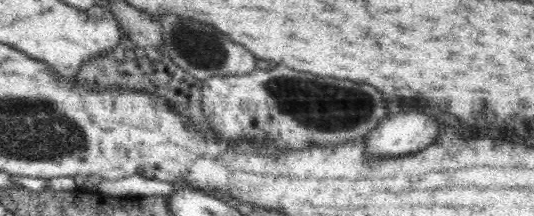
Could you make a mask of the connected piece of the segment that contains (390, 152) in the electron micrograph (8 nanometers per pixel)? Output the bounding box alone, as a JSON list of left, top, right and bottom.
[367,112,443,156]

